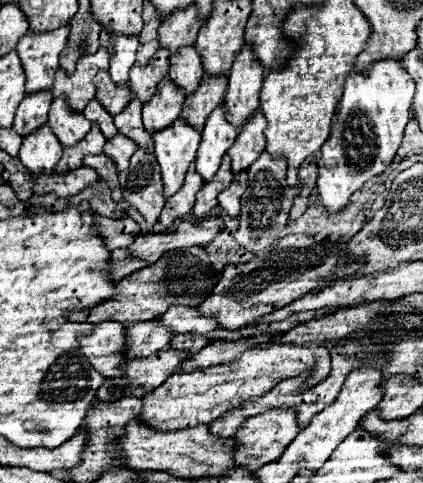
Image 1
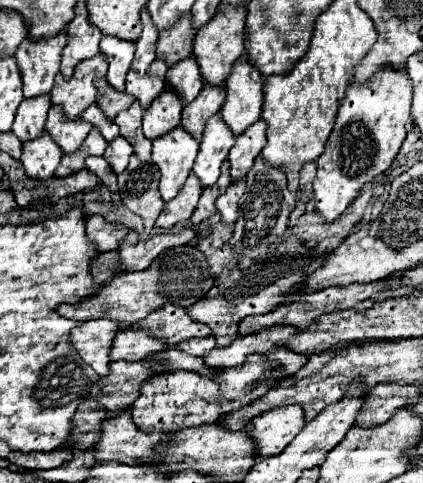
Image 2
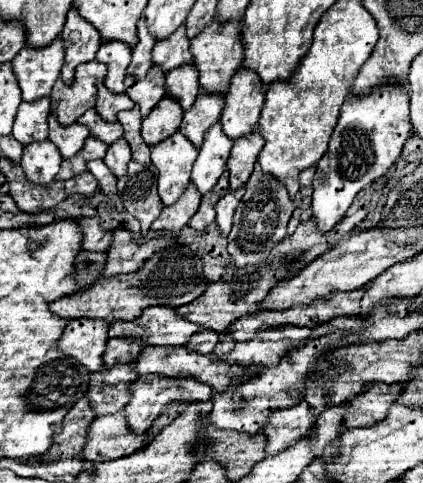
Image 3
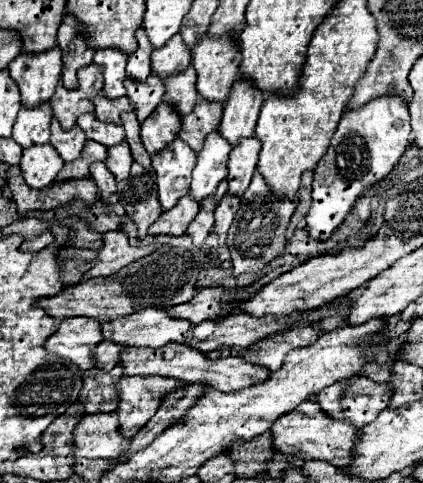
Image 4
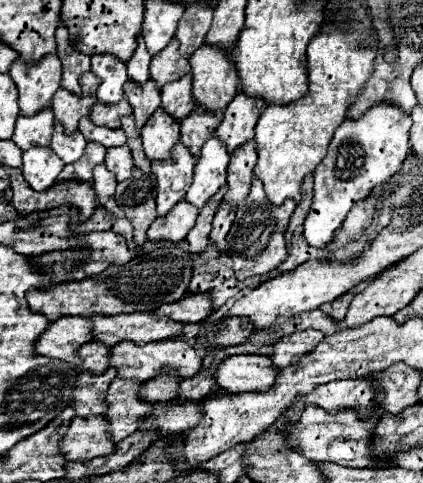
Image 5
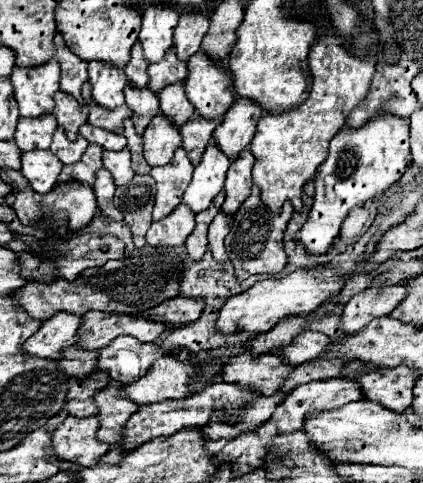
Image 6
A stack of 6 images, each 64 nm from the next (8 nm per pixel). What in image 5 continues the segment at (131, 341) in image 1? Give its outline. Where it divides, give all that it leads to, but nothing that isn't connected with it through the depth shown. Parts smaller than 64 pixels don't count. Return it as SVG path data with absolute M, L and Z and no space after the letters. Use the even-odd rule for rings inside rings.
M100 342L86 344L82 348L82 352L80 352L80 358L82 358L82 366L80 368L88 370L88 372L94 372L94 374L102 374L110 366L108 356L110 356L110 346L100 344Z

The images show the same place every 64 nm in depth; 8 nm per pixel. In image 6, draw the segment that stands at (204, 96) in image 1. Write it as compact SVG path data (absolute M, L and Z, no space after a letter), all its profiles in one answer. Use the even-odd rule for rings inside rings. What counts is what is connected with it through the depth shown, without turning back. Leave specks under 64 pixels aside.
M194 116L190 118L182 128L180 128L180 134L182 134L182 146L184 150L188 152L188 158L192 160L192 164L196 166L202 158L202 152L204 148L210 144L212 140L212 132L214 128L220 124L220 118L216 120L206 120L202 116Z

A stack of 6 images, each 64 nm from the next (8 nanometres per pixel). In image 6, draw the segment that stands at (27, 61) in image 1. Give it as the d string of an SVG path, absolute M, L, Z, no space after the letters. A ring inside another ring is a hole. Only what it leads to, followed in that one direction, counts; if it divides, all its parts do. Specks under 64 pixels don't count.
M52 58L42 66L14 66L10 74L20 116L42 116L54 108L54 92L60 88L60 64Z

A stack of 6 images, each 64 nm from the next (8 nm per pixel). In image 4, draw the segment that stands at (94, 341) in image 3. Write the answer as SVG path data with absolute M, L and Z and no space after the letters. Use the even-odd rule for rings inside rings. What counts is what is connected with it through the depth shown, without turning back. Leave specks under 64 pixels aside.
M68 318L62 320L58 332L48 338L48 352L56 352L78 364L82 370L96 366L96 346L102 342L102 328L98 320L92 318Z

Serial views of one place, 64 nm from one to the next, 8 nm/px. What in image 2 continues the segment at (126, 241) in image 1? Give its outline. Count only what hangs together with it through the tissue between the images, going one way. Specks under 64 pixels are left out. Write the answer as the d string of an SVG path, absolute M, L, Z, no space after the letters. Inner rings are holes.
M94 214L86 222L86 232L88 232L88 238L96 242L100 252L108 252L108 250L116 250L122 244L130 228L116 222L106 222L100 214Z

